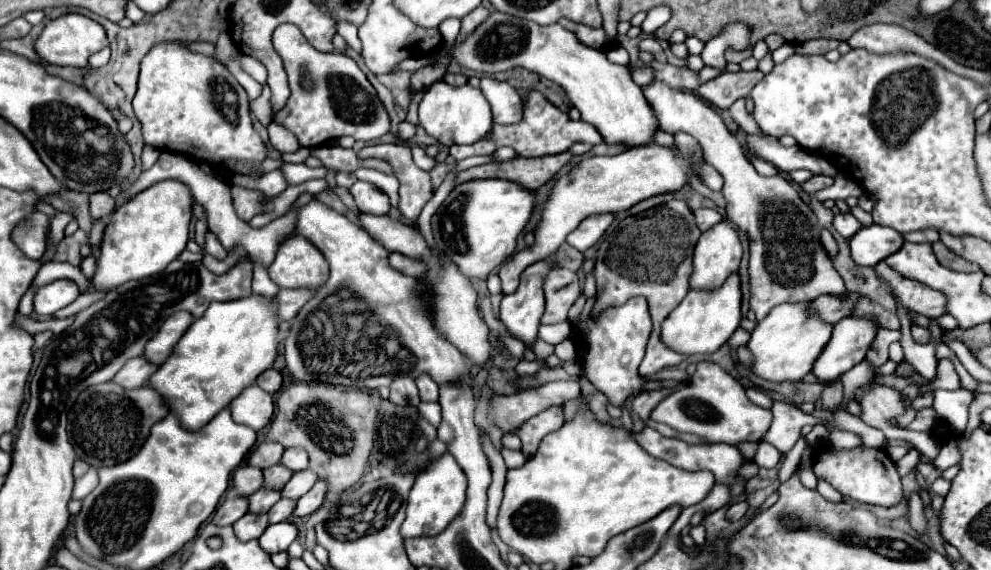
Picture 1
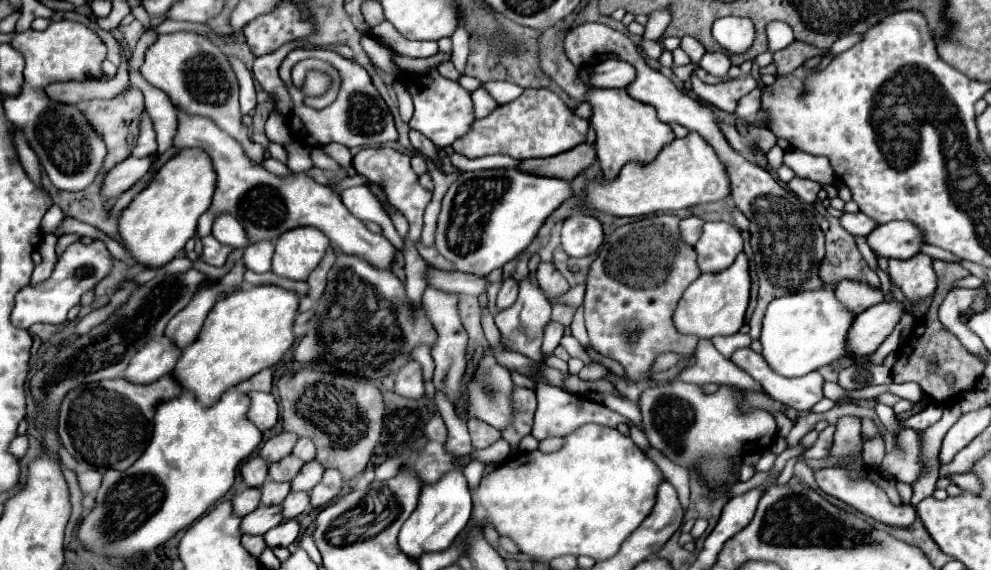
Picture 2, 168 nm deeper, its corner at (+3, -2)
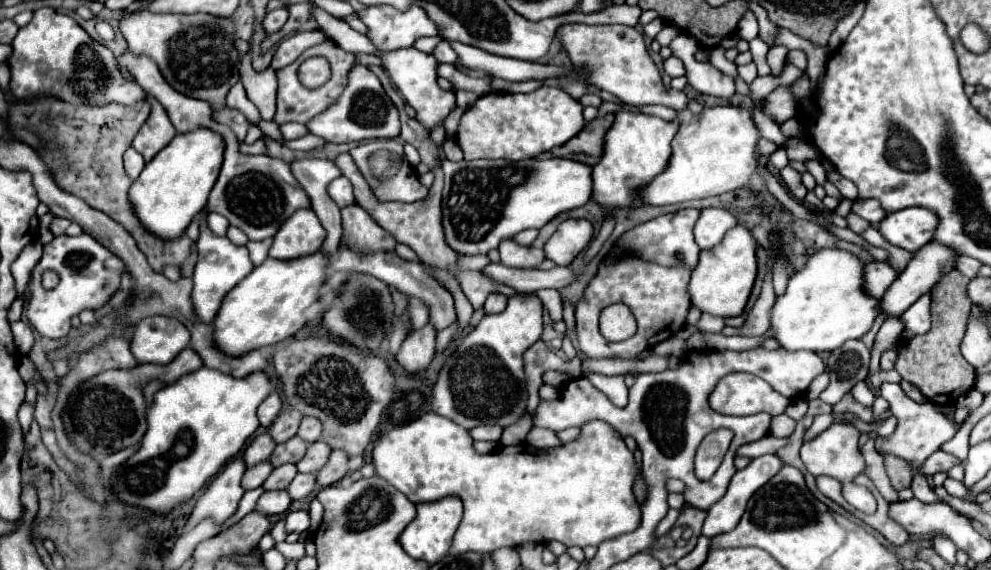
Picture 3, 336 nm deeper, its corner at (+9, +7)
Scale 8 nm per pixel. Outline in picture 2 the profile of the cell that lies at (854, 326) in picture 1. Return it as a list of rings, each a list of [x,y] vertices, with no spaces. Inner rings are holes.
[[[896,299],[892,303],[882,301],[880,305],[874,305],[860,313],[854,319],[848,333],[850,355],[874,353],[880,347],[880,343],[894,331],[904,313],[906,313],[904,305]]]

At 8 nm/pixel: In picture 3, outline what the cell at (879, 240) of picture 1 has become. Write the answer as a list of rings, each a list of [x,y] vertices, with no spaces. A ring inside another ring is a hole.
[[[916,206],[910,210],[898,210],[894,214],[888,214],[878,224],[878,232],[894,246],[908,252],[918,252],[924,244],[932,240],[936,224],[938,218],[934,218],[930,210],[922,210],[920,206]]]

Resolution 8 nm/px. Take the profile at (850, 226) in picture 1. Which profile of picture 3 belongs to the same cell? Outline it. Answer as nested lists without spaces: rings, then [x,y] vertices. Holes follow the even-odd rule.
[[[854,200],[852,214],[858,214],[860,218],[868,220],[870,224],[878,224],[886,216],[882,206],[878,206],[878,202],[874,202],[874,200]]]

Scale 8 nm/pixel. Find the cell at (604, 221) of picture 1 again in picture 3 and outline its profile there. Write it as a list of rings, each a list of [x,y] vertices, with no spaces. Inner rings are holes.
[[[568,218],[546,242],[544,246],[546,258],[554,260],[558,266],[568,266],[592,242],[592,236],[594,228],[588,220]]]

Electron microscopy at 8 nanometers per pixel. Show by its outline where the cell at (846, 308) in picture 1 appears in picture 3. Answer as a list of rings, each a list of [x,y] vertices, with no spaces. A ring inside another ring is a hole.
[[[878,260],[868,262],[862,272],[866,296],[880,300],[884,290],[890,286],[890,282],[894,282],[894,276],[898,276],[898,272],[890,268],[886,262],[878,262]]]

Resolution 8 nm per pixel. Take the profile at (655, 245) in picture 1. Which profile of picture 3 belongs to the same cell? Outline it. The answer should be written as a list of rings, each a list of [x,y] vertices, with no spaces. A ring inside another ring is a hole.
[[[622,252],[618,258],[610,258],[610,262],[602,262],[596,276],[588,282],[584,296],[576,304],[580,352],[588,358],[636,358],[640,352],[650,350],[658,342],[680,332],[686,326],[686,314],[690,308],[690,300],[686,294],[690,272],[692,270],[682,262],[678,262],[676,266],[662,266],[626,252]],[[616,302],[626,304],[638,324],[636,334],[624,342],[608,342],[598,330],[600,312]]]

